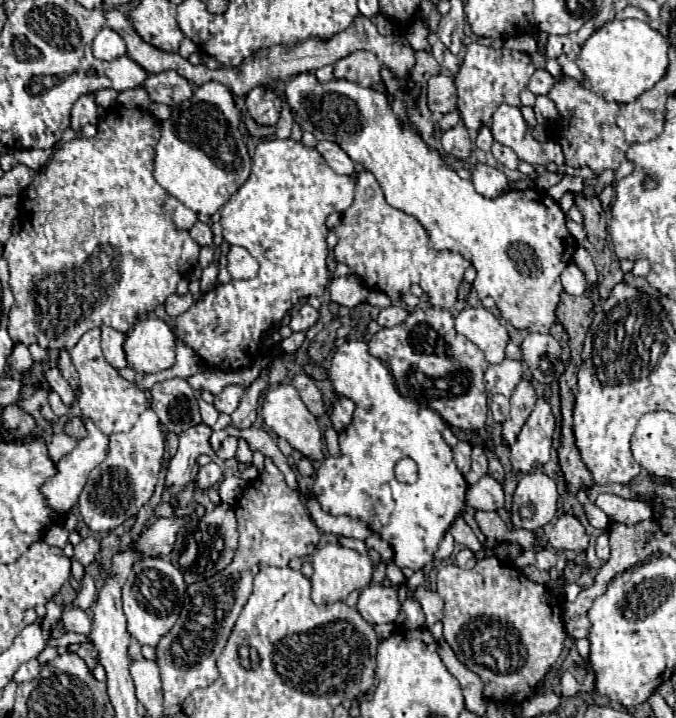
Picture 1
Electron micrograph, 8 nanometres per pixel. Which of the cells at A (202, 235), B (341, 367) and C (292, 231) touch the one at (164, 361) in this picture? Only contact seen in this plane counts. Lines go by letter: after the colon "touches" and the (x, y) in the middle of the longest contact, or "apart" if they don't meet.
A: apart
B: apart
C: touches (166, 322)

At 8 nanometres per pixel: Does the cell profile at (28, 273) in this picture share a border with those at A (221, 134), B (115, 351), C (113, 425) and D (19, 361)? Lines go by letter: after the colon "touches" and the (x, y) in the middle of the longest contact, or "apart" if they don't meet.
A: touches (153, 161)
B: touches (114, 329)
C: touches (81, 336)
D: touches (22, 343)

